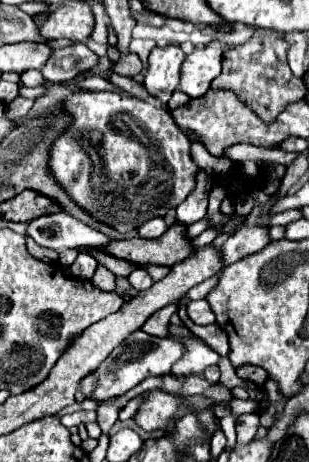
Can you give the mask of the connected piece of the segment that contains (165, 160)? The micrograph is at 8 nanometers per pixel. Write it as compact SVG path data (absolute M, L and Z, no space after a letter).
M77 92L65 100L67 112L71 112L75 124L59 136L51 150L51 172L61 186L75 198L75 202L91 212L97 220L113 226L117 232L131 232L145 220L165 216L171 208L177 208L195 186L195 174L199 168L189 154L189 138L179 130L173 116L149 102L129 98L115 92Z

